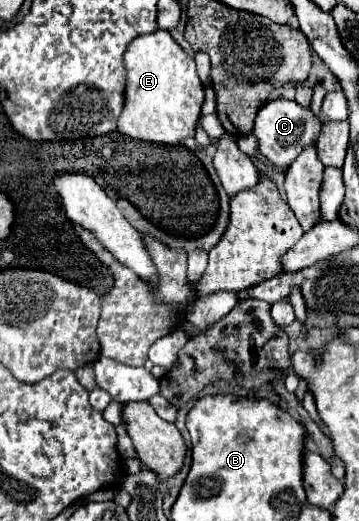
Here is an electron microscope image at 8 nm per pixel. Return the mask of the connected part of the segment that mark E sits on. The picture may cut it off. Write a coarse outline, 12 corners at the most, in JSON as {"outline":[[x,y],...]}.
{"outline":[[166,30],[124,54],[118,130],[172,146],[196,134],[204,86]]}

